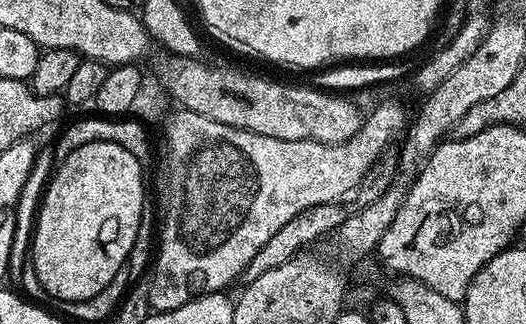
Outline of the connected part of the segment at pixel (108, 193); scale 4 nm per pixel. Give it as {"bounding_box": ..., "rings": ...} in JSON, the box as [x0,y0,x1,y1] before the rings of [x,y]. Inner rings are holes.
{"bounding_box":[32,142,145,302],"rings":[[[90,142],[89,145],[81,146],[74,150],[65,160],[59,161],[55,165],[56,173],[52,176],[52,181],[48,184],[48,189],[44,192],[44,201],[40,204],[40,213],[36,216],[36,229],[32,232],[32,272],[36,275],[36,280],[53,296],[56,302],[61,300],[89,300],[94,298],[110,282],[114,282],[114,274],[118,274],[120,268],[128,263],[128,255],[138,238],[138,230],[145,223],[144,220],[144,168],[141,157],[130,154],[128,145],[118,142]]]}

